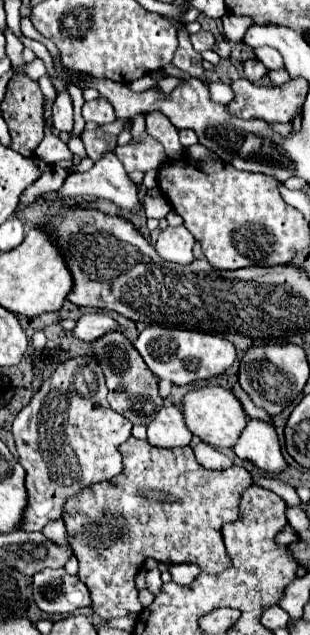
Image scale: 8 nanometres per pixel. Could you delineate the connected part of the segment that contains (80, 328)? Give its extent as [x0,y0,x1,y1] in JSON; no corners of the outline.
[74,311,124,341]

